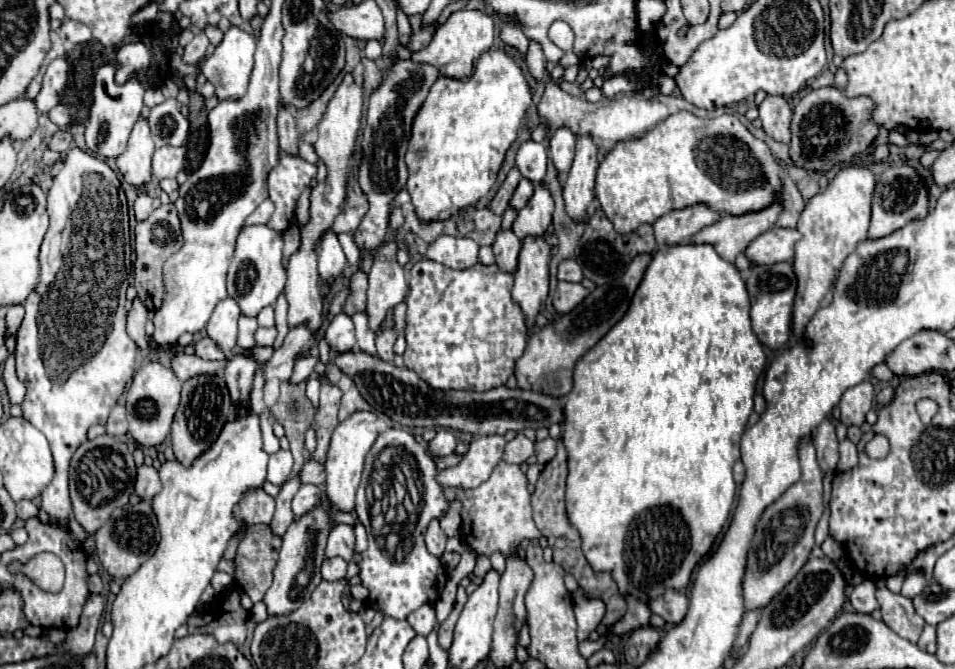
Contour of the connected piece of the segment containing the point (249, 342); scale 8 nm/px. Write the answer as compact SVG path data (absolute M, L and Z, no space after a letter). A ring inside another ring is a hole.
M241 315L241 319L239 319L239 339L237 339L237 345L243 347L243 349L251 349L255 345L255 341L253 341L255 329L257 329L257 325L249 325L249 319L245 319L245 315Z

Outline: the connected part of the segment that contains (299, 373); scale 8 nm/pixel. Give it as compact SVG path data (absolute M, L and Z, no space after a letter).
M303 357L303 359L299 359L297 363L295 363L295 371L293 371L293 375L291 375L291 383L299 383L299 381L303 381L303 379L309 379L309 375L315 371L315 365L319 363L319 357Z

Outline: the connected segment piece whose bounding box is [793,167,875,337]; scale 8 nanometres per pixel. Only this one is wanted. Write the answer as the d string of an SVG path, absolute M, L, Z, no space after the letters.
M863 167L839 169L829 187L809 199L805 211L799 217L797 231L803 235L795 245L795 275L799 281L795 307L793 307L793 337L799 337L813 317L813 313L833 299L833 283L837 269L855 245L867 239L871 217L871 195L875 189L875 175Z

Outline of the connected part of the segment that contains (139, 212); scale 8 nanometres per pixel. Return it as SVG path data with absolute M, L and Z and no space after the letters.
M139 191L137 199L135 199L135 205L133 205L137 221L143 221L143 219L147 219L151 215L151 211L153 211L151 203L153 203L153 197L147 191Z

